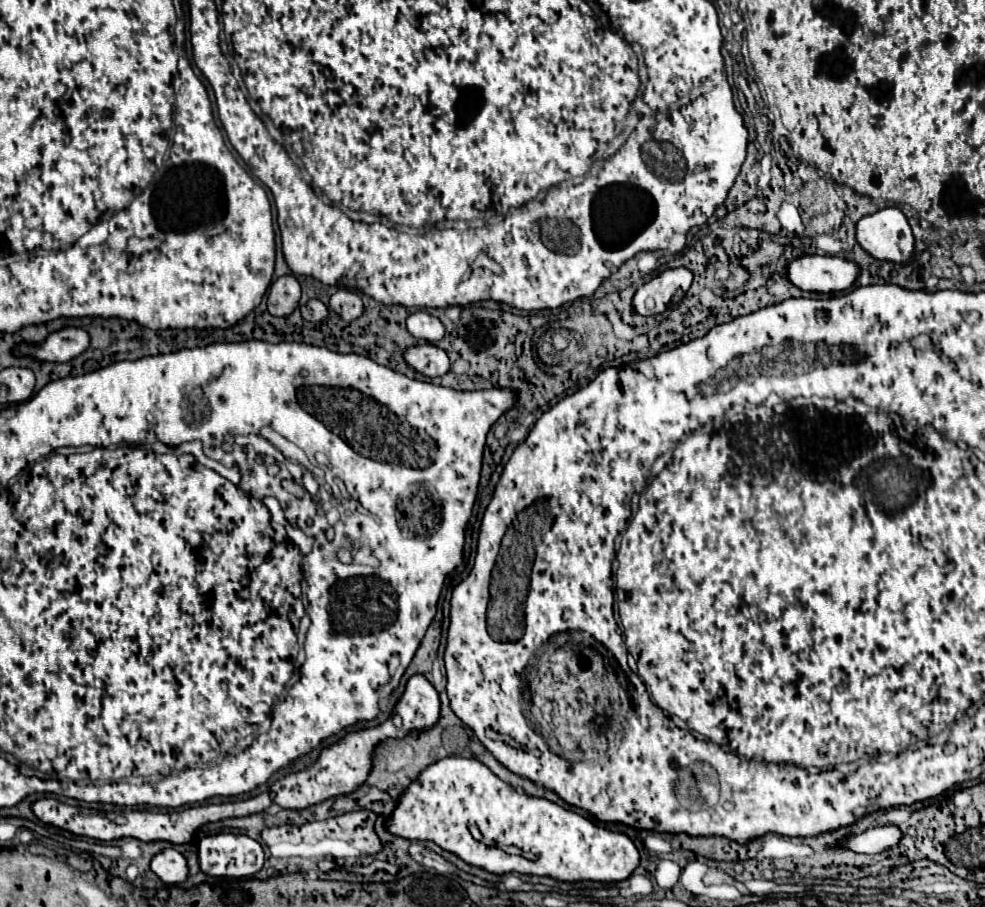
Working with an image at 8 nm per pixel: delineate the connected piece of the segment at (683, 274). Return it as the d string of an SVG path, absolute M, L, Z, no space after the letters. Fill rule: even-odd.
M687 268L665 270L663 274L645 282L633 296L631 306L641 316L655 316L669 308L675 292L679 290L679 302L689 290L693 274Z

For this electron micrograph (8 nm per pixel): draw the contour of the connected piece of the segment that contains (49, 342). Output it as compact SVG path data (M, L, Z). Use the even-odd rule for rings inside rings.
M66 326L49 334L47 340L39 346L31 344L17 346L17 352L47 362L69 362L79 354L83 354L87 346L89 346L89 334L83 328Z

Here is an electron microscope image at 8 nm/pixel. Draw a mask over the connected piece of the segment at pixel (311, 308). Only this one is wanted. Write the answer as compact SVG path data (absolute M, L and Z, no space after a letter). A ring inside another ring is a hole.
M309 300L309 302L307 302L305 306L301 306L299 310L301 310L301 316L303 316L305 320L309 320L309 322L321 322L321 320L325 320L327 314L329 314L327 306L325 306L321 300Z

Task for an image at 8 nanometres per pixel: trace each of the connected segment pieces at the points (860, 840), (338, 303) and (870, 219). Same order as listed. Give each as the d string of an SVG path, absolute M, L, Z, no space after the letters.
M887 824L887 826L879 826L879 828L871 828L859 836L849 836L845 840L847 848L855 850L855 852L863 852L863 854L879 854L879 852L885 852L893 846L897 846L903 838L903 832L893 826L893 824Z
M337 290L337 292L331 296L329 308L331 308L333 312L337 312L337 314L339 314L343 320L347 320L347 322L357 320L357 318L363 314L363 302L361 302L359 294L349 292L349 290Z
M883 208L855 224L857 242L875 258L907 262L913 254L913 234L899 208Z

